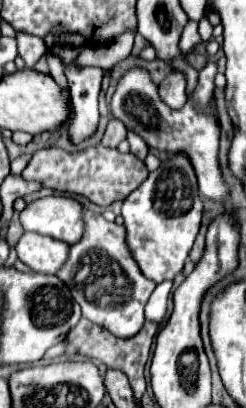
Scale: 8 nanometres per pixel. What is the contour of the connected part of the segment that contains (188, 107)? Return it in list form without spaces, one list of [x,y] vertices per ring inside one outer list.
[[[209,62],[201,72],[199,72],[199,82],[197,90],[191,94],[189,102],[179,108],[167,108],[159,96],[159,86],[153,82],[149,70],[137,66],[137,68],[127,68],[111,96],[111,114],[113,118],[121,120],[127,130],[139,134],[149,148],[163,150],[167,154],[185,154],[195,168],[199,192],[205,198],[211,200],[221,200],[227,194],[227,186],[223,184],[219,162],[217,162],[217,152],[219,152],[219,122],[213,112],[213,78],[217,74],[217,64]]]

